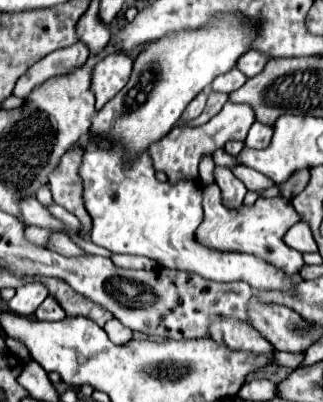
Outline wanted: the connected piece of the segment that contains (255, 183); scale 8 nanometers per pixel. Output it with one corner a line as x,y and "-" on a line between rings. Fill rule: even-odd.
236,166
236,168
232,168
232,172
238,176
238,180
244,182
244,186
246,186
248,190
254,190
254,192
264,190
265,180
270,180
270,178
264,176
264,174
256,172
256,170
248,168
248,166

